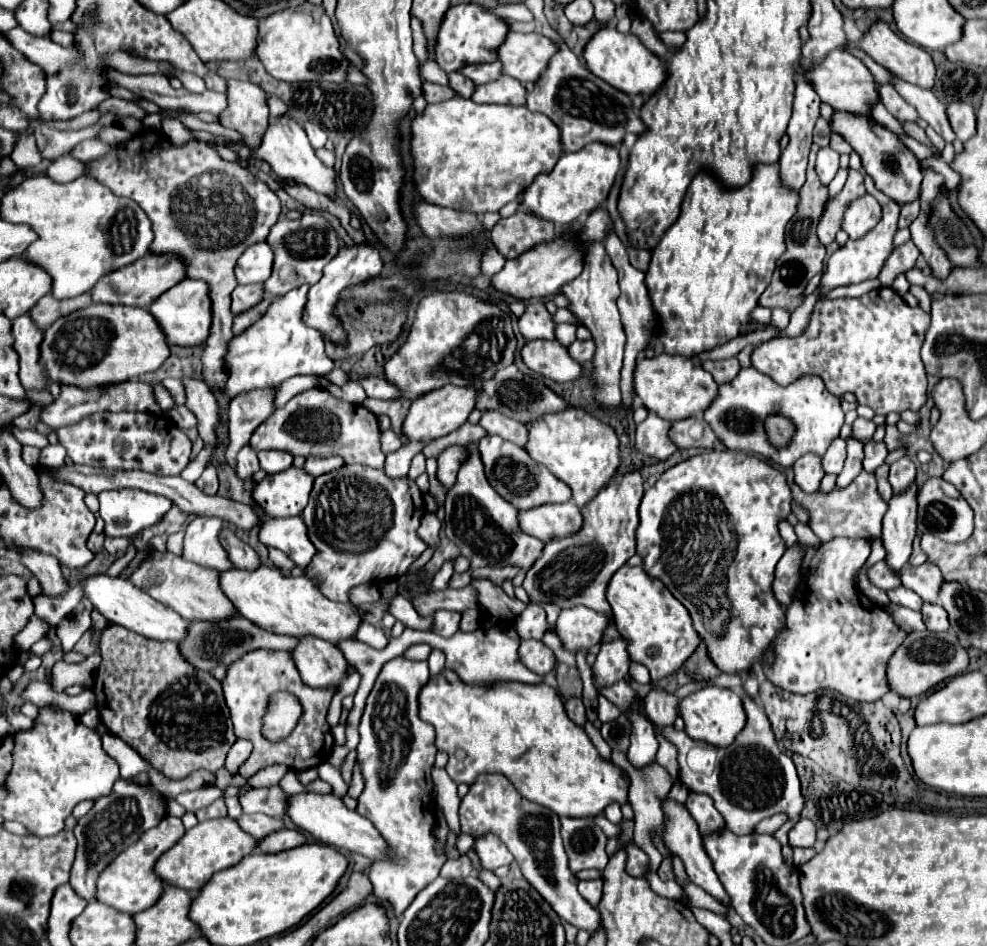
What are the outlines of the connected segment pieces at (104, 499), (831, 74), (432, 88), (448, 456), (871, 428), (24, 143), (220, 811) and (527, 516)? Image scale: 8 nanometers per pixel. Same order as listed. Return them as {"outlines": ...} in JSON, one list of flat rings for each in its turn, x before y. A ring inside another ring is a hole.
{"outlines":[[[137,489,101,491,99,503,99,513,105,521,105,535,109,537,133,537,155,525,173,505,163,495]],[[841,49,831,51,821,65,809,71,807,77,813,83,821,101,829,103,833,109,849,111,855,115,871,115,875,103,881,99,877,95,877,81,873,79,871,71,865,67,865,63,859,57,855,57,849,51,841,51]],[[423,83,423,97,427,103,441,103,441,101,455,97,455,93,449,87,441,87,435,83]],[[451,445,447,447,439,457,439,469,437,469,437,477,439,481,449,489,455,483,457,471,461,467,461,461,465,461,469,457,469,449,463,445]],[[857,417,853,423,853,433,857,439,871,439,875,433,875,423,867,421,863,417]],[[17,133,17,143,15,143,15,149,13,149,11,159,13,159,13,163,19,165,21,169,39,165,39,163,43,161,43,157,41,157,41,153,37,151,35,137,33,137,33,135,27,135,27,133]],[[219,797,219,799,217,799,215,803,211,803,209,807,203,807,203,809,199,809,195,815,197,815,197,819,199,819,199,821,227,817,227,807,225,807,225,803,223,803,223,797]],[[567,501,561,505,541,505,527,511,521,511,519,525,527,535,533,535,541,541,555,539,557,535,575,535,581,529,583,515,581,509]]]}

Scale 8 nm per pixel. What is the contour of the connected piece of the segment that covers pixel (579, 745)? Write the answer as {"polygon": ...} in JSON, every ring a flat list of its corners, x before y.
{"polygon":[[443,669,443,673,431,677,429,683,421,689,419,715,425,723,435,727,435,745,439,751,445,751,449,755,449,763,445,769,457,785,471,785,479,773,497,771,503,773,525,799,551,809,559,817,597,817,611,803,629,803,629,783,621,767,597,753,583,727,577,727,565,715,563,699,555,693,553,687,545,683,497,683,495,687,483,687,469,685,453,675,453,671]]}

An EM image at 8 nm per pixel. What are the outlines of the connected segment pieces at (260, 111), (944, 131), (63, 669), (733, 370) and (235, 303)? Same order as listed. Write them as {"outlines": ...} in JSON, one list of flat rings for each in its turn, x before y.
{"outlines":[[[228,80,229,107,219,115,221,125,243,133,243,143,249,149,261,145,265,127,269,127,267,93,257,83]],[[893,79,893,87,897,89,897,93,901,93,901,97,911,103,919,117,925,119,947,143,953,143,957,137,953,135,953,129,949,127,949,119,945,115,945,105,929,91,929,89,921,89,917,85,905,83,901,79]],[[91,655,81,663,57,661,55,667,53,667,51,687,57,692,64,692,66,688,73,684,83,685,91,689,99,663,101,663,99,655]],[[737,357,723,359,723,361,707,361,707,363,703,363,703,367,711,373,717,385,729,383,739,373,739,369,741,369]],[[237,285,231,295,231,309,237,313,255,307,265,297,263,285]]]}

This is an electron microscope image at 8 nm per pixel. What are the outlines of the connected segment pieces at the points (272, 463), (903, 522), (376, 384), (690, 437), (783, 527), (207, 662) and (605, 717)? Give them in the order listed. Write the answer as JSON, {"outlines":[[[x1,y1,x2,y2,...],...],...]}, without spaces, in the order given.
{"outlines":[[[261,451,257,453,259,455,259,463,261,463,261,469,265,469,267,473,279,473,279,471,285,471,293,465,293,455,285,453,285,451]],[[913,483,901,495,893,495,883,517,883,547,887,551,885,561,895,571,901,571,907,563,917,537,917,491,919,485]],[[365,377,365,379,361,379,361,385,363,385,367,397,387,399,387,401,403,397,403,393,397,391,397,387,393,387,393,383,385,381,383,377]],[[689,417,679,423,673,423,669,437,679,447,705,447,705,449,717,449,723,451,725,445,715,437,709,423,705,423,703,417]],[[781,521,781,523,779,523,779,531,781,531,781,537,783,537,787,549,791,549,791,547,795,547,795,545,799,543,799,541,797,541,797,535,795,535,795,531,793,531,793,527,791,527,787,521]],[[235,617,235,619,229,619,229,621,221,621,221,623,191,623,189,633,179,643,179,647,181,647,181,653,187,657,187,661,193,663,197,669,213,671,217,661,229,665,229,663,233,663,235,659,239,659,241,655,245,655,247,651,253,651,253,649,273,649,273,651,285,649,285,651,291,651,293,647,297,647,297,639,265,631,265,629,257,627,255,623,249,623,249,619,245,619,245,617]],[[599,695,599,707,597,707,598,718,602,723,615,721,621,714,621,711,609,699]]]}

